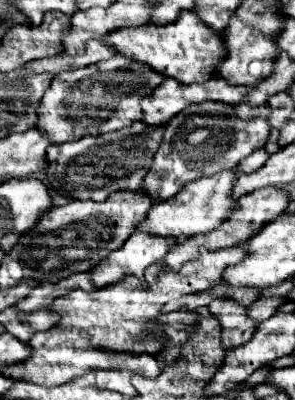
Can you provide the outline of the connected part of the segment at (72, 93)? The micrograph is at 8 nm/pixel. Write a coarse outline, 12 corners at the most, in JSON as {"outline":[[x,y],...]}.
{"outline":[[123,55],[57,73],[37,129],[65,143],[141,119],[165,75]]}

